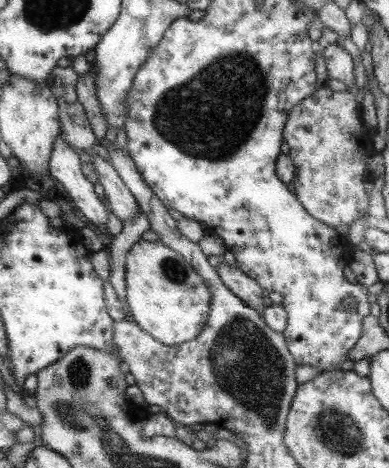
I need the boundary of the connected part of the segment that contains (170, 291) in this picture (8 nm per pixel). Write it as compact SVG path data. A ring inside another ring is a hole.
M140 239L125 257L125 302L130 320L151 338L168 347L199 335L209 315L211 294L205 282L179 254L159 241Z

